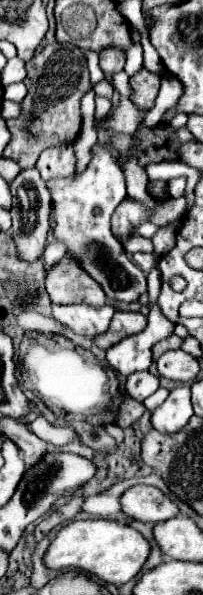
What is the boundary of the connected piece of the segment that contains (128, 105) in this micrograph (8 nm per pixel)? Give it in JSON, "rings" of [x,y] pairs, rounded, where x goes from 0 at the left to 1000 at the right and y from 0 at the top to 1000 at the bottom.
{"rings":[[[601,166],[591,180],[552,190],[552,197],[522,197],[473,217],[493,213],[532,213],[532,217],[571,217],[591,224],[621,224],[621,227],[650,227],[690,207],[690,200],[709,197],[709,183],[670,180],[640,166]]]}

